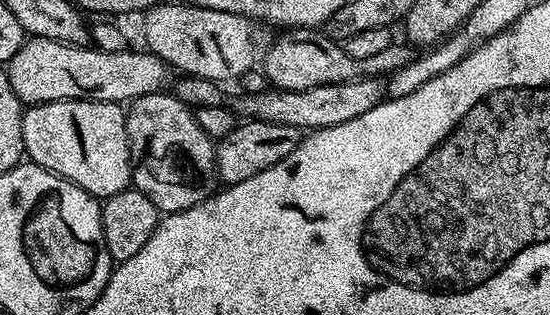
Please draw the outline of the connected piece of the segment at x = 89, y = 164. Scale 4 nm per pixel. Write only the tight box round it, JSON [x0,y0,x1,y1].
[21,99,132,201]

